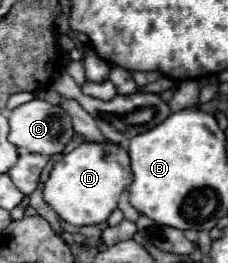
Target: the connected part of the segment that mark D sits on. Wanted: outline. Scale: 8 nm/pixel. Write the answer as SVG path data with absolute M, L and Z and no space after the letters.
M82 143L66 153L44 183L46 203L70 225L98 225L110 217L120 193L132 183L128 151L116 143Z

